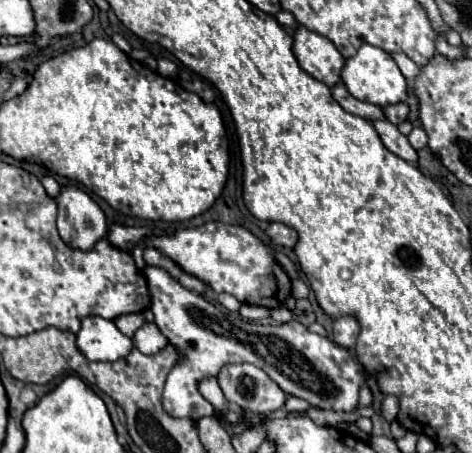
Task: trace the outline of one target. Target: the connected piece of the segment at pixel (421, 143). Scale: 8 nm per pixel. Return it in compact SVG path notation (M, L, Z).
M417 125L411 133L409 133L409 141L411 141L411 145L419 151L419 149L423 149L425 145L427 145L427 133L425 133L425 129L421 127L421 125Z

